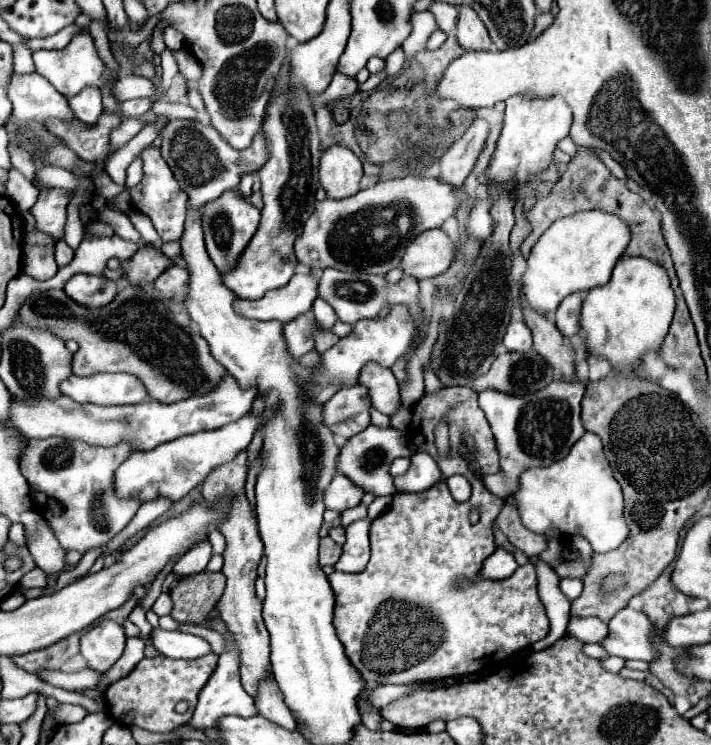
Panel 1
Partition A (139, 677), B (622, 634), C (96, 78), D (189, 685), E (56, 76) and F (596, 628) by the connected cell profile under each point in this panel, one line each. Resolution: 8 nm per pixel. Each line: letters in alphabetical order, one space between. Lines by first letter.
A D
B
C E
F

